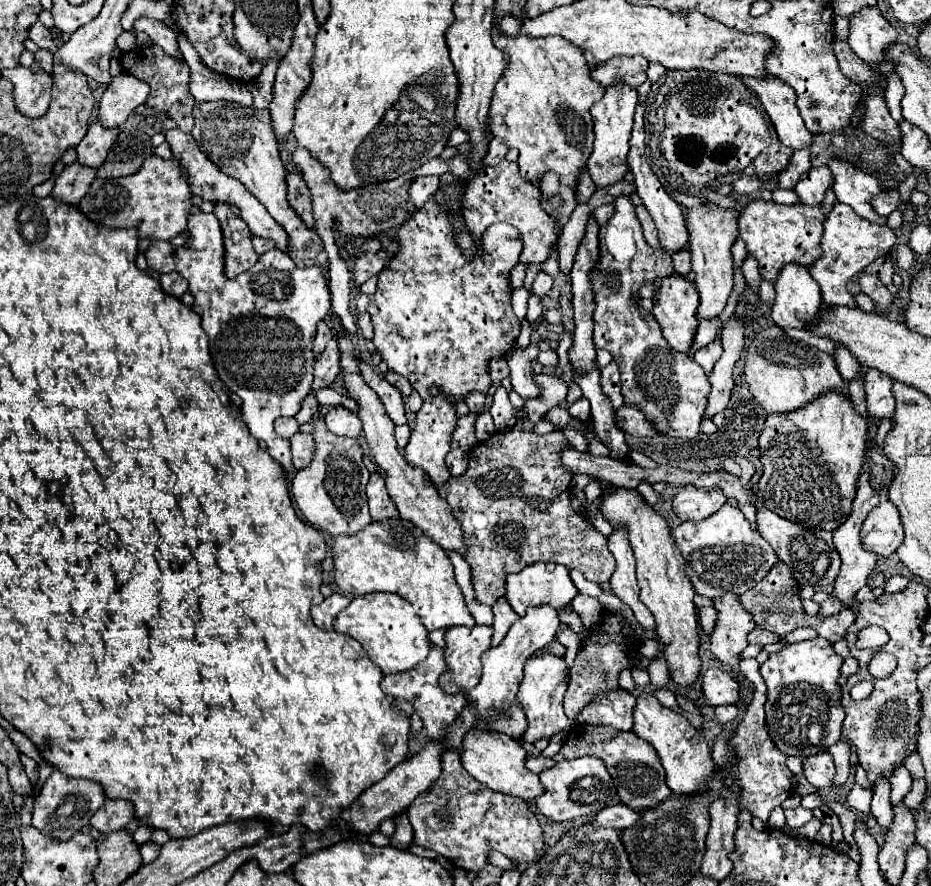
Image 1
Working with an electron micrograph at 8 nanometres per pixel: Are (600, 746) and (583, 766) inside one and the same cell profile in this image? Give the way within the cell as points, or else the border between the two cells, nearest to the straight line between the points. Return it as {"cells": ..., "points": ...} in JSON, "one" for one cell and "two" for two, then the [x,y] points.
{"cells":"two","points":[[555,763],[585,756],[601,759],[615,783],[619,802]]}

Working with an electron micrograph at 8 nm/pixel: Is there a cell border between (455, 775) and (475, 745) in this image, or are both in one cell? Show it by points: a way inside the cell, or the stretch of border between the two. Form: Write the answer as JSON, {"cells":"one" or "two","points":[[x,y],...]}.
{"cells":"two","points":[[457,750],[462,767],[476,781],[483,783],[494,791],[519,797],[527,802]]}

